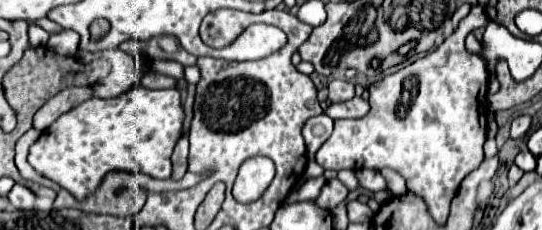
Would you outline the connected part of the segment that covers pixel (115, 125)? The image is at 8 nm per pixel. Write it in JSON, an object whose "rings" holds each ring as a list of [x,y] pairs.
{"rings":[[[138,84],[130,92],[118,98],[110,98],[110,100],[90,98],[80,106],[76,106],[74,110],[62,114],[48,130],[42,132],[38,142],[30,148],[28,162],[42,176],[66,188],[76,200],[86,200],[102,184],[106,172],[112,170],[140,172],[152,178],[170,178],[172,174],[170,156],[176,142],[182,136],[182,124],[184,124],[184,108],[182,108],[180,92],[176,88],[148,90],[142,84]]]}

